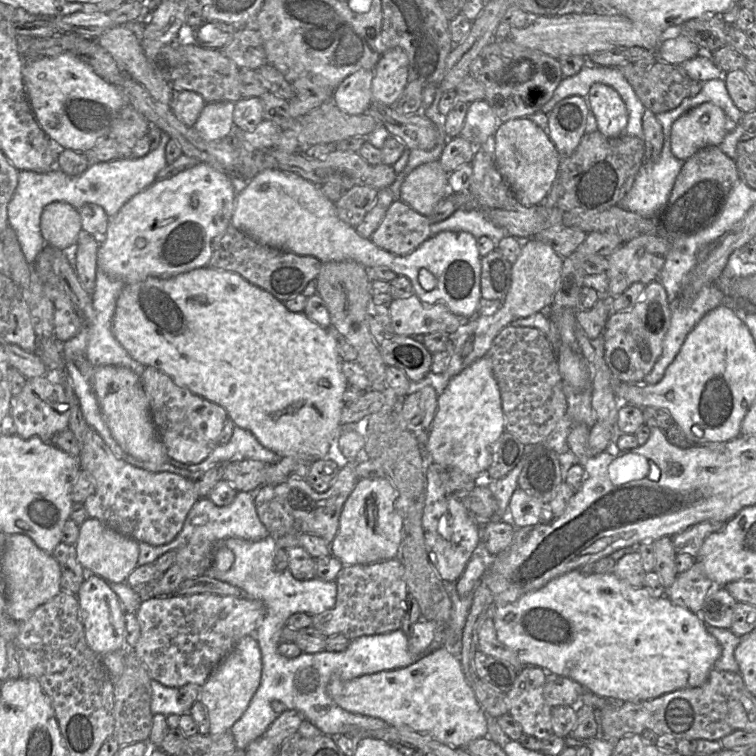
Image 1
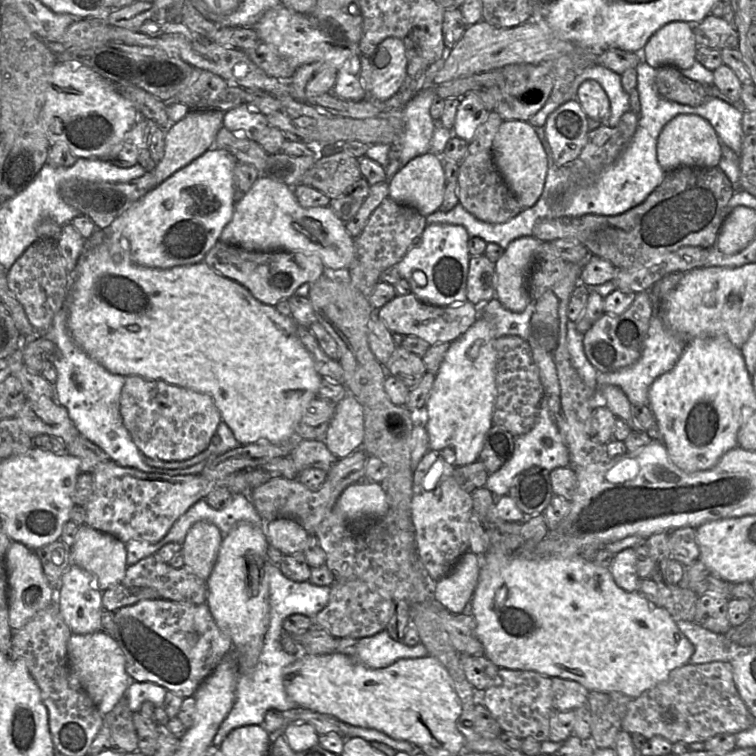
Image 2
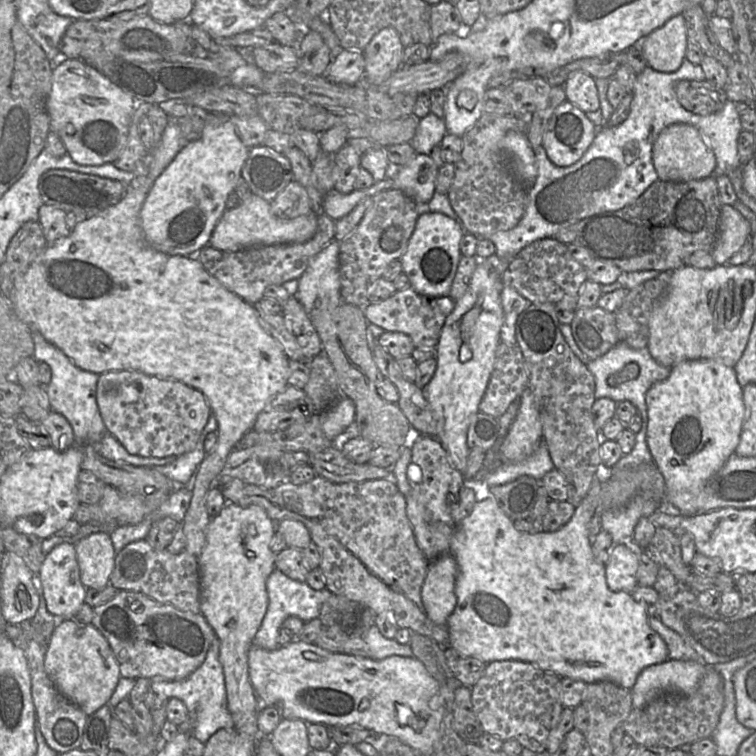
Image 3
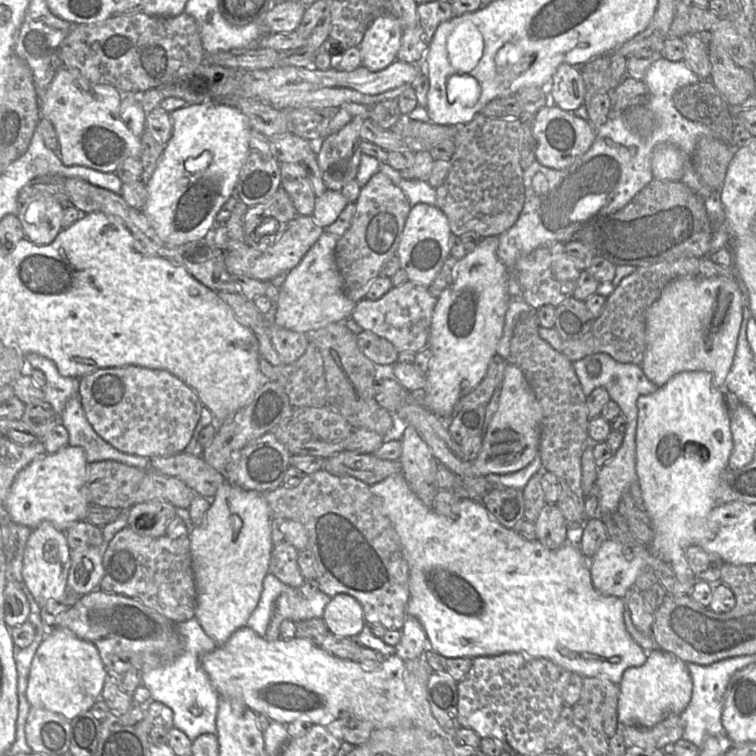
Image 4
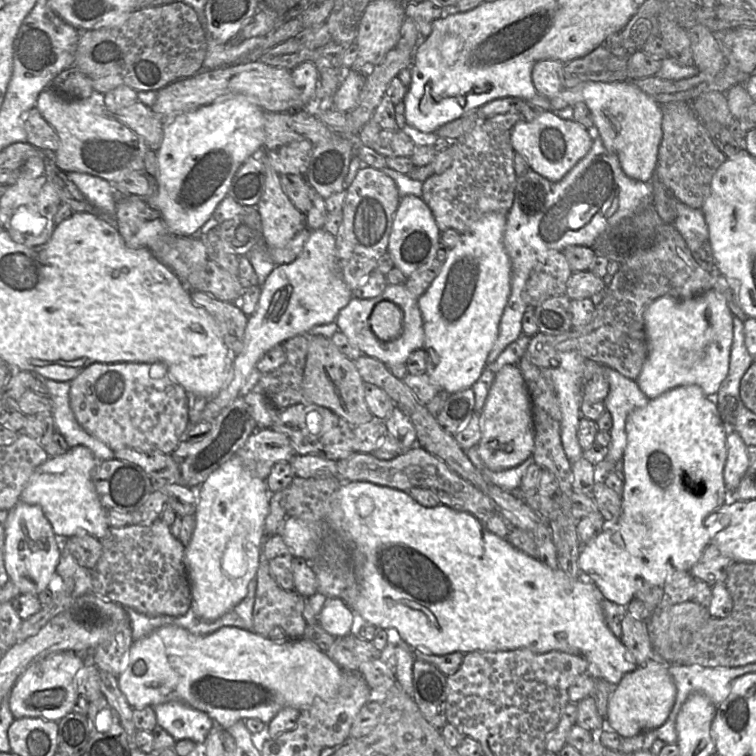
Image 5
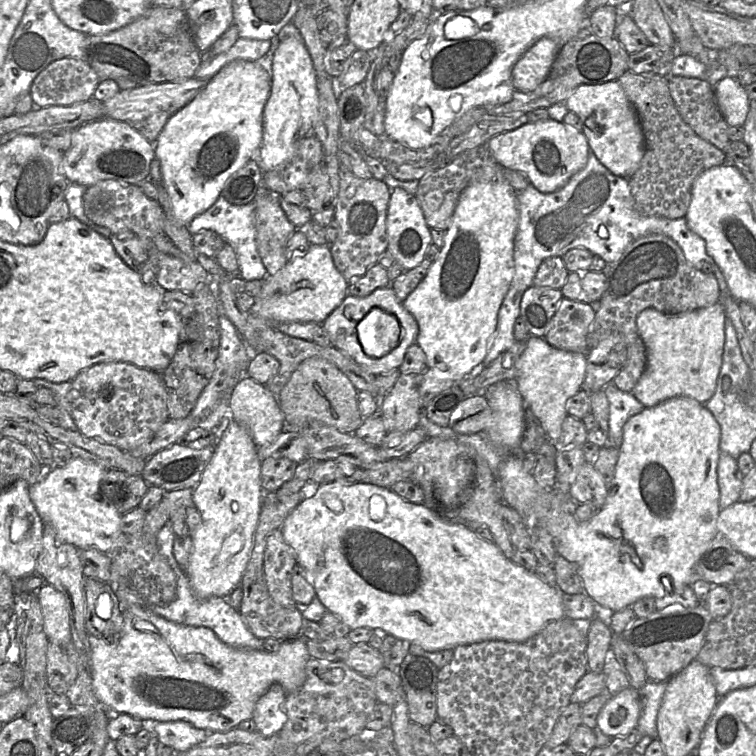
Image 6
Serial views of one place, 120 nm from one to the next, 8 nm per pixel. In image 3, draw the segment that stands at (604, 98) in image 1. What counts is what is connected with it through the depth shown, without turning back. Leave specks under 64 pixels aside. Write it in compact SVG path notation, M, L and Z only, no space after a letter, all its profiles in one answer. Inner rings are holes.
M582 71L570 73L563 84L566 100L584 113L600 109L599 93L595 79Z

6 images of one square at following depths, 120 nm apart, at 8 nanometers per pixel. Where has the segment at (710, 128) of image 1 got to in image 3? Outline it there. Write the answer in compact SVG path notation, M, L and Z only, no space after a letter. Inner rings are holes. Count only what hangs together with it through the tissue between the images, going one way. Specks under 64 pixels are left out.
M675 123L664 128L653 144L653 164L658 179L684 182L706 178L713 174L716 158L703 142L698 130L691 125Z

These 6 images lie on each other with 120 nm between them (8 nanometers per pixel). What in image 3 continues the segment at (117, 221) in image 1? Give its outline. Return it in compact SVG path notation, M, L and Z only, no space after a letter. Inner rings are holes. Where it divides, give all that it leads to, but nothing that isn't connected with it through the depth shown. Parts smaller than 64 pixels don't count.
M215 113L205 115L205 126L197 140L190 141L154 182L140 211L140 225L147 243L168 255L196 256L209 244L218 221L226 211L228 196L235 192L248 159L249 148L242 142L231 121Z

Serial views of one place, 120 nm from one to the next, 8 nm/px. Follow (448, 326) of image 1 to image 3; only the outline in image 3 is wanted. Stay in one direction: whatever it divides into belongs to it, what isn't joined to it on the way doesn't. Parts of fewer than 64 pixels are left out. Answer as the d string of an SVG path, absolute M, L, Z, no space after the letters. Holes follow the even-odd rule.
M412 287L396 291L380 303L369 303L363 307L370 325L383 332L400 332L408 335L415 346L436 347L446 318L452 312L455 300L449 296L431 297L417 293Z

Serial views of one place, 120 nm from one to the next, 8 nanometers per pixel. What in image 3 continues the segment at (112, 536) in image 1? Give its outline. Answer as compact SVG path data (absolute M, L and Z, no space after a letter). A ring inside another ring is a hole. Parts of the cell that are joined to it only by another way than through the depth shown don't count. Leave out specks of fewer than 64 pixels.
M104 531L92 533L74 547L82 584L93 589L107 587L117 553L110 534Z

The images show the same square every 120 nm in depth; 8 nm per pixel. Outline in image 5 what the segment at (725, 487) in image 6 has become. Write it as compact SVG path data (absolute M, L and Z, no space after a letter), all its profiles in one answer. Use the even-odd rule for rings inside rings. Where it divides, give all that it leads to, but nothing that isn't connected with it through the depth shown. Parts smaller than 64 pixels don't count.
M735 430L728 432L727 459L724 466L724 483L727 492L734 492L738 488L750 466L747 448L738 432Z

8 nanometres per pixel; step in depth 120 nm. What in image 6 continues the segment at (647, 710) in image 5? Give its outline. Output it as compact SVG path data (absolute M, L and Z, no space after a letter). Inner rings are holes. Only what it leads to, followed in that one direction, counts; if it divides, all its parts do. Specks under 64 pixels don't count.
M626 687L611 696L597 716L597 726L605 735L625 736L637 728L641 713L639 690Z

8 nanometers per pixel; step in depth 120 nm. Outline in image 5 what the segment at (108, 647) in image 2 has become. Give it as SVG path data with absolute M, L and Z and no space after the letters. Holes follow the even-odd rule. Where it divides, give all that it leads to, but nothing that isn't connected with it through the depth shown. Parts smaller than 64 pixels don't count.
M69 650L55 652L31 665L9 693L9 708L14 719L39 717L58 722L71 713L79 698L77 674L84 667L83 658Z

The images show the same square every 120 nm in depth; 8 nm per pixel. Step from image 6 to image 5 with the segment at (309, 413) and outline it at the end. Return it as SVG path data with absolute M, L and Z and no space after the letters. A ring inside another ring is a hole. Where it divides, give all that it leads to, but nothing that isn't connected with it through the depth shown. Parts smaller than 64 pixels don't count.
M320 335L310 337L302 381L302 403L327 408L354 428L375 419L365 402L364 384L354 361L343 354L331 338Z

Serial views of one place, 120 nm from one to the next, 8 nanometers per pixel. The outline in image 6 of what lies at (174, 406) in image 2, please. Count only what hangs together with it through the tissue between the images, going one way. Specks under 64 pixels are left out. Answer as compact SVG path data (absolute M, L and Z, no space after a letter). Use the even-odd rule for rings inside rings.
M130 363L92 365L71 381L68 396L77 431L123 451L132 451L149 442L169 420L168 396L160 373Z

